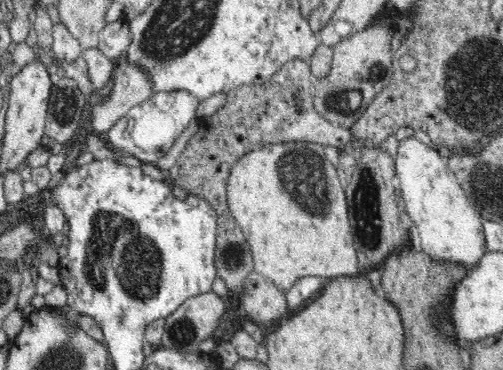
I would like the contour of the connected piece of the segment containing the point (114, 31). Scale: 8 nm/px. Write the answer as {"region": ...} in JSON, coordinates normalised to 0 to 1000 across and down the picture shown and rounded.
{"region":[[[245,43],[221,62],[213,62],[195,92],[197,135],[211,154],[233,157],[241,151],[260,114],[256,59]]]}

